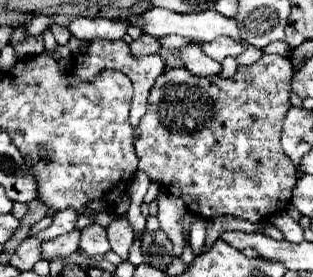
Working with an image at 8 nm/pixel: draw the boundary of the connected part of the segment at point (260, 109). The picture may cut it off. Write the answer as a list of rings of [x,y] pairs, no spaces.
[[[263,54],[261,60],[257,60],[253,66],[239,66],[235,76],[229,78],[229,80],[223,80],[221,76],[205,76],[205,78],[193,76],[185,68],[171,68],[171,70],[163,72],[157,78],[155,86],[151,88],[147,112],[139,120],[139,124],[135,126],[135,134],[133,134],[133,146],[135,146],[137,158],[139,158],[139,170],[149,174],[153,182],[163,184],[165,192],[181,198],[191,214],[199,214],[203,218],[237,216],[237,218],[243,218],[243,220],[249,220],[249,222],[259,222],[261,218],[269,218],[271,214],[275,214],[279,210],[285,210],[289,206],[285,202],[291,200],[291,192],[293,192],[295,182],[297,182],[297,168],[293,168],[293,162],[289,160],[289,156],[285,156],[285,152],[281,148],[281,128],[283,128],[283,118],[287,114],[287,108],[291,106],[289,92],[291,92],[293,74],[295,72],[293,72],[293,66],[291,66],[289,58],[277,56],[277,54]]]

